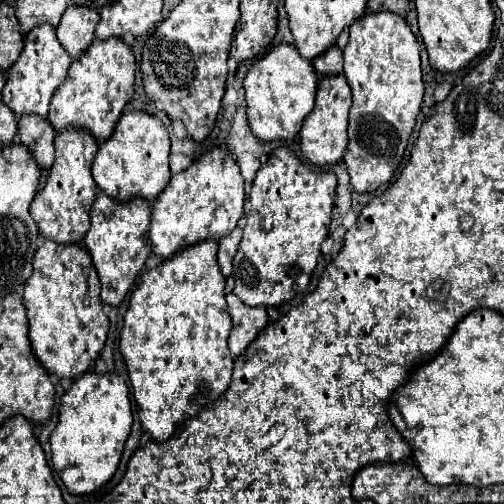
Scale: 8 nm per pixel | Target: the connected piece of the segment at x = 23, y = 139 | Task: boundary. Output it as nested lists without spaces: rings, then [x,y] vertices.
[[[24,115],[18,119],[18,139],[32,153],[40,169],[50,169],[54,163],[54,137],[56,131],[46,119]]]

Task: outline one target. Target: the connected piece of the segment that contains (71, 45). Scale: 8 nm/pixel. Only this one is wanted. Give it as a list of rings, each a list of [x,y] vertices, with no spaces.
[[[76,5],[66,9],[60,25],[56,27],[56,35],[60,45],[72,59],[80,59],[84,55],[84,49],[92,45],[98,21],[100,15],[96,13],[96,9],[76,7]]]

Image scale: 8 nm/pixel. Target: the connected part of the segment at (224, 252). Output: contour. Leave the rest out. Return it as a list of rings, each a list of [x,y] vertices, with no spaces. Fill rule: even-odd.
[[[238,225],[230,235],[226,235],[226,237],[218,243],[218,265],[220,265],[222,273],[224,273],[224,277],[228,277],[228,275],[232,273],[232,259],[234,259],[234,255],[236,255],[240,237],[242,237],[242,227]]]

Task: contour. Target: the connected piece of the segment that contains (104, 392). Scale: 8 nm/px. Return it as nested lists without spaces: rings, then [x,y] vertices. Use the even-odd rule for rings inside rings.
[[[86,373],[74,381],[60,403],[58,425],[52,431],[52,465],[72,495],[90,495],[116,473],[132,427],[132,407],[126,383],[114,373]]]

